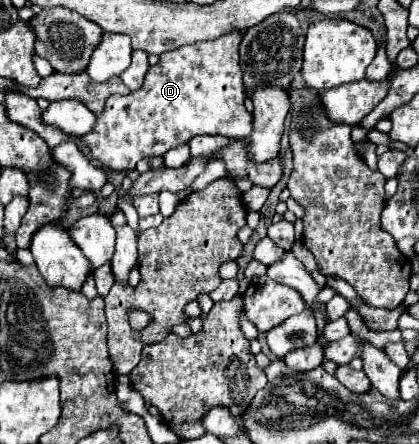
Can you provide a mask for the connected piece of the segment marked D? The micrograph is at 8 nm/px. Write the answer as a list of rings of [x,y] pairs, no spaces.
[[[233,30],[215,40],[187,44],[177,50],[163,52],[159,56],[159,64],[149,66],[141,90],[129,92],[127,96],[109,98],[103,114],[97,116],[95,134],[89,132],[83,136],[85,144],[89,144],[89,148],[93,150],[93,156],[117,172],[129,172],[135,170],[135,164],[141,158],[163,156],[173,146],[189,142],[197,134],[221,134],[231,140],[249,138],[249,134],[253,132],[253,114],[243,106],[245,86],[239,60],[241,38],[241,32]]]

